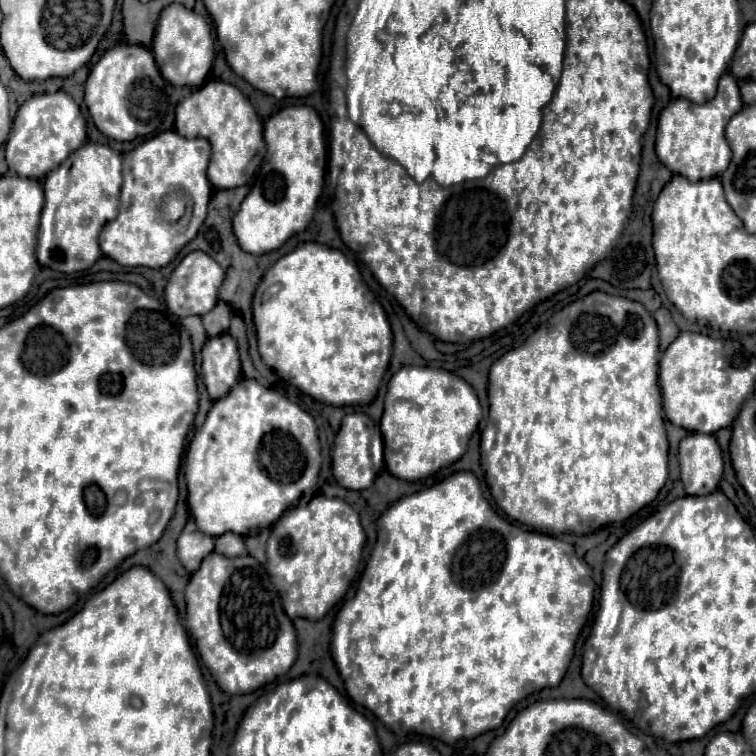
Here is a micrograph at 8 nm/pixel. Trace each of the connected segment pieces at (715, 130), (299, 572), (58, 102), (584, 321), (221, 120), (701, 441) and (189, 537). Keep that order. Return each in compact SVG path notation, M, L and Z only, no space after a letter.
M731 74L721 76L717 96L705 104L693 104L683 98L673 100L659 116L655 142L657 158L673 174L681 174L693 182L719 176L721 172L725 172L731 160L731 148L725 140L725 126L741 110L741 106L743 100L739 94L739 86Z
M315 496L306 506L299 504L287 510L271 530L271 536L267 540L267 564L265 564L269 578L273 580L281 596L287 616L321 620L348 591L351 580L357 572L363 544L365 544L365 532L361 528L359 514L341 498Z
M65 92L41 94L29 98L17 112L9 140L5 144L5 158L11 170L25 178L43 178L55 166L59 166L71 152L75 152L87 140L85 120L79 106Z
M591 292L556 313L519 348L503 354L491 366L489 418L480 439L481 466L493 500L509 518L535 530L551 530L549 534L567 530L589 534L607 522L629 518L655 500L667 480L669 454L657 384L657 354L657 324L643 304L605 292Z
M211 80L203 84L177 106L175 130L185 138L201 136L211 142L213 154L207 176L215 188L245 186L267 154L263 124L255 114L251 102L239 92L239 88L221 80Z
M689 434L677 448L681 482L689 496L709 496L723 476L721 448L711 434Z
M189 520L177 540L177 558L189 572L195 572L201 566L201 560L209 556L213 548L215 548L215 538L203 534L193 524L193 520Z

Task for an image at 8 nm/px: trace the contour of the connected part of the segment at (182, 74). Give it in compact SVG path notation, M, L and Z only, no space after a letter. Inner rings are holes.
M169 4L161 10L157 24L155 24L155 36L153 36L153 56L157 60L157 68L161 76L171 82L173 86L195 86L199 88L213 64L213 40L211 40L211 28L205 22L201 14L195 14L193 10L187 10L181 4Z

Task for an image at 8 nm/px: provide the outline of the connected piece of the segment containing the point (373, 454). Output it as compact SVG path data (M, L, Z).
M347 414L335 436L331 450L333 476L347 490L365 490L373 484L384 464L384 444L380 434L373 437L372 419L365 414Z

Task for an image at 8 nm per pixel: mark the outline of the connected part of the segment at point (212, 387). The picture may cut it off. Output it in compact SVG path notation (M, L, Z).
M229 334L209 338L203 346L203 380L213 400L223 398L241 376L237 344Z

